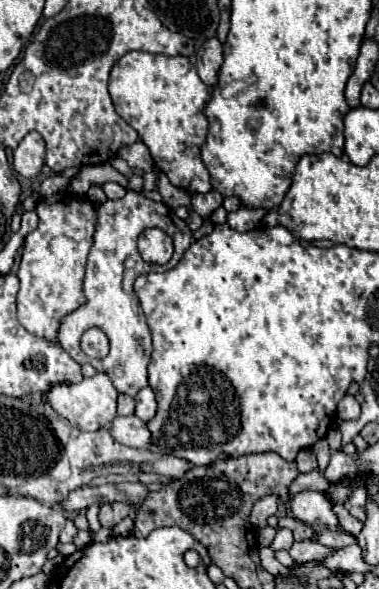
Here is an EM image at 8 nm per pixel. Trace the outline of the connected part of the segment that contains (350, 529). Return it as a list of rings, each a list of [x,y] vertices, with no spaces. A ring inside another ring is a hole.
[[[333,505],[333,509],[335,509],[335,515],[337,515],[337,519],[339,519],[339,525],[341,525],[341,529],[343,531],[347,531],[347,533],[351,533],[353,537],[357,537],[359,535],[359,531],[361,531],[361,527],[363,527],[363,523],[359,521],[359,519],[355,519],[355,517],[351,517],[349,513],[347,513],[347,509],[343,507],[343,505]]]

